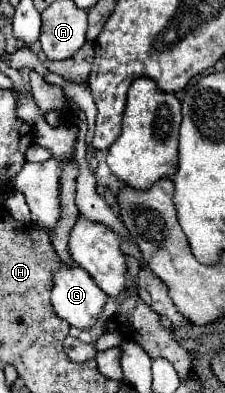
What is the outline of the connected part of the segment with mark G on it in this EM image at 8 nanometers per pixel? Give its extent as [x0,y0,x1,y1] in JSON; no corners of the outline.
[51,263,107,331]

